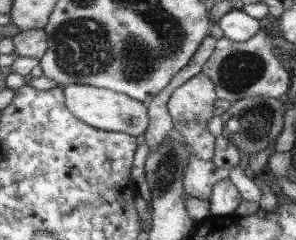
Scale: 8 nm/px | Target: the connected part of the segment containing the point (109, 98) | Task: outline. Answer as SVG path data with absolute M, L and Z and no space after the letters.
M79 84L65 85L62 93L65 95L65 105L70 113L97 130L139 136L145 133L149 126L149 111L146 109L146 104L129 95Z

